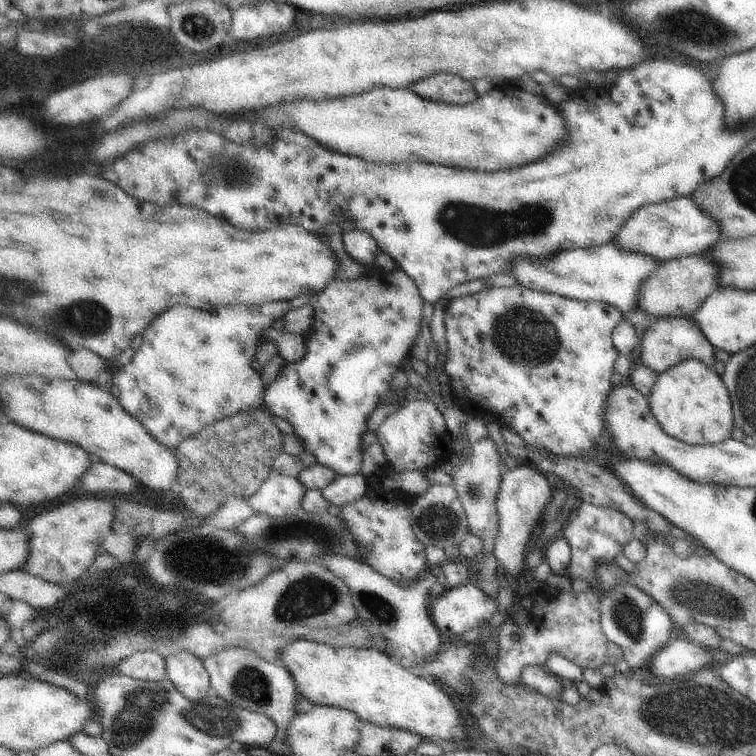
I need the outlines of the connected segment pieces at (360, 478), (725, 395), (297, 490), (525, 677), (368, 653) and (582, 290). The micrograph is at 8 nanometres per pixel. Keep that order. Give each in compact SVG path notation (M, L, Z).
M360 474L337 476L335 481L321 490L322 497L330 505L338 507L354 503L368 490L367 480L368 478Z
M695 359L659 374L649 395L649 410L666 435L688 445L723 442L735 428L731 399L721 376Z
M276 472L247 501L257 514L285 517L301 508L306 491L306 486L297 477Z
M539 665L526 666L518 682L552 701L561 701L562 692L570 684Z
M296 640L282 649L280 664L290 670L297 690L302 692L308 705L334 706L353 713L360 721L367 721L378 727L404 730L418 734L425 742L447 740L466 743L466 726L460 718L454 702L447 696L444 687L439 687L432 680L420 678L407 670L378 649L354 647L334 648L318 642Z
M604 243L585 249L570 249L558 252L557 256L534 262L530 258L512 260L512 277L520 286L564 296L574 300L590 302L602 301L614 306L625 316L636 311L636 298L640 294L640 284L652 275L661 262L646 254L626 252L614 244Z

